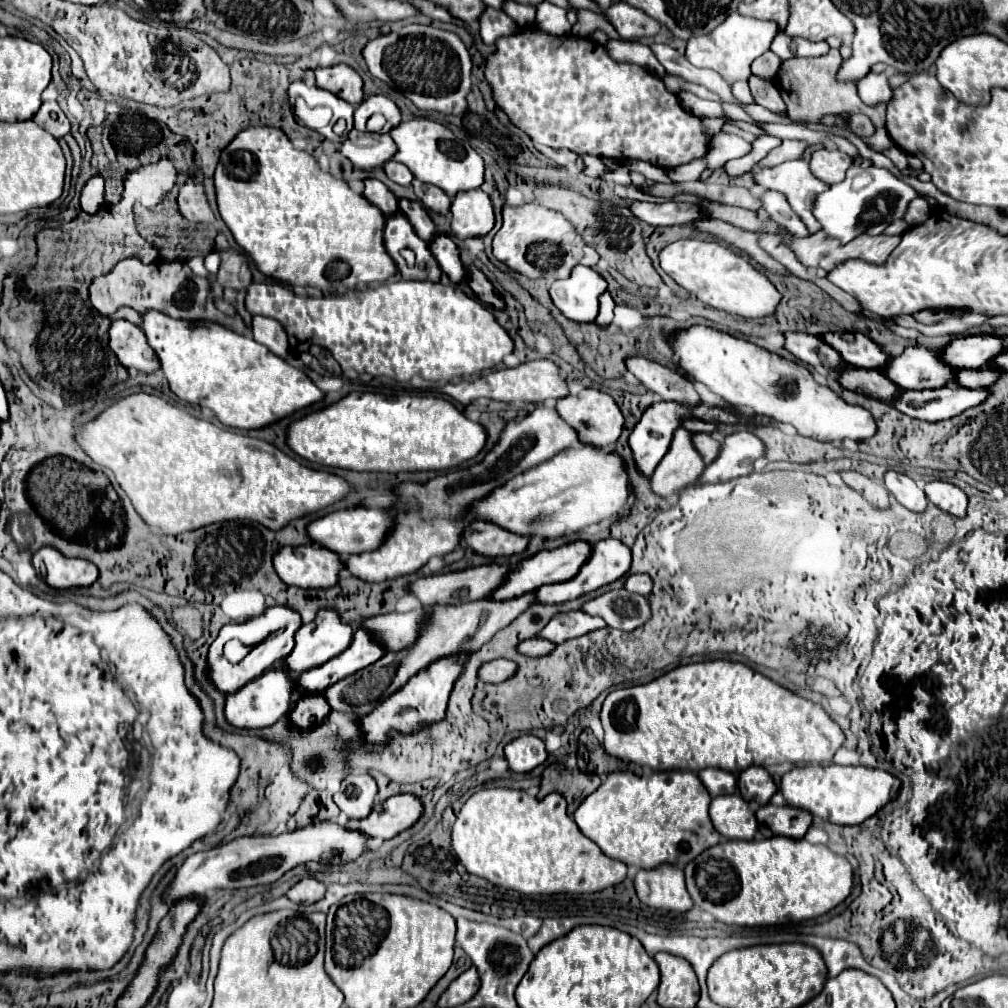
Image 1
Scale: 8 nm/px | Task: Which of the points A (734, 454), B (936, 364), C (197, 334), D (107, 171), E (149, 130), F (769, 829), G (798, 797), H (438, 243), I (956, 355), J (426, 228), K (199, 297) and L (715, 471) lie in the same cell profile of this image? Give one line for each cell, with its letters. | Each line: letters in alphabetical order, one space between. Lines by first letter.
A L
B
C
D E
F
G
H
I
J
K

